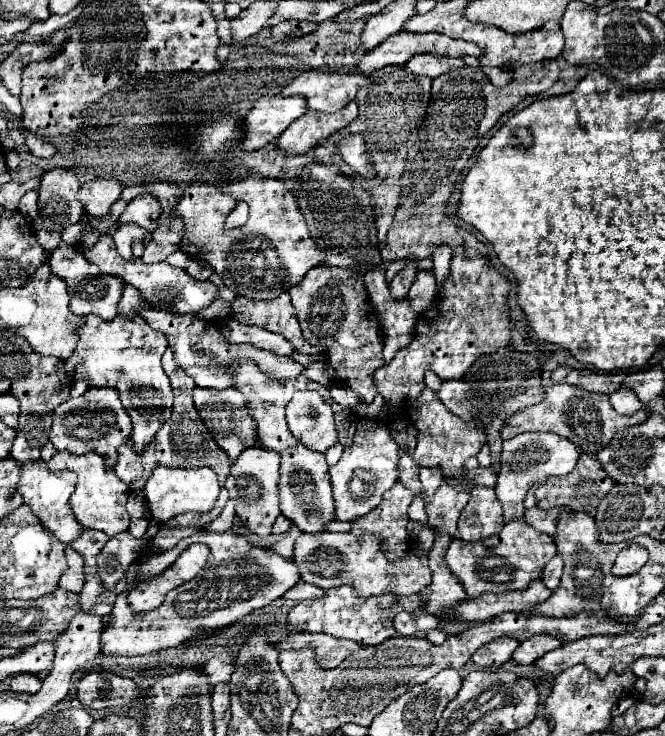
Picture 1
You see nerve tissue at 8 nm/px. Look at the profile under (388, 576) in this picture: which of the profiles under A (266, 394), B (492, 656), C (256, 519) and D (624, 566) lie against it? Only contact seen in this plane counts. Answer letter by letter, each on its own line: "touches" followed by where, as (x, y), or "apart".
A: touches (312, 533)
B: apart
C: apart
D: apart

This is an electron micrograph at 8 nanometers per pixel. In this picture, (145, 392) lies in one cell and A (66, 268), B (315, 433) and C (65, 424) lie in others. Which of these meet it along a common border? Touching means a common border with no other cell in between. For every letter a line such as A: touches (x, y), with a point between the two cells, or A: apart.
A: touches (101, 317)
B: apart
C: touches (121, 402)

